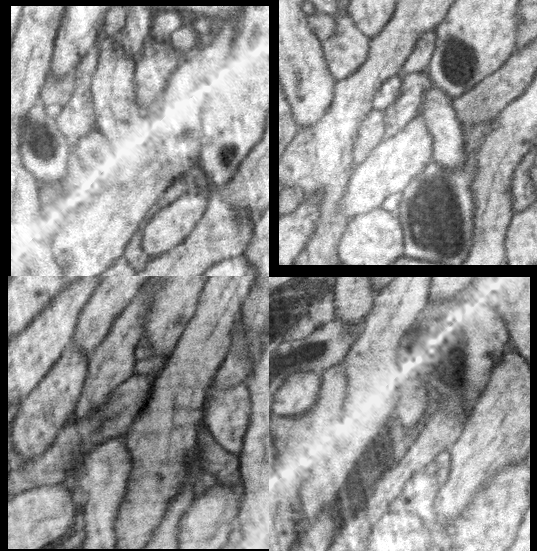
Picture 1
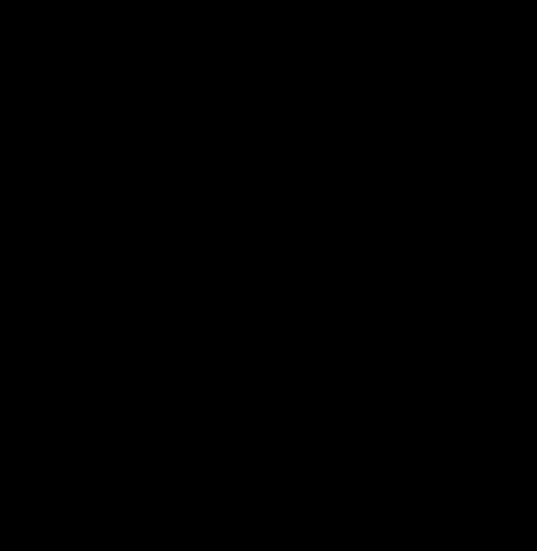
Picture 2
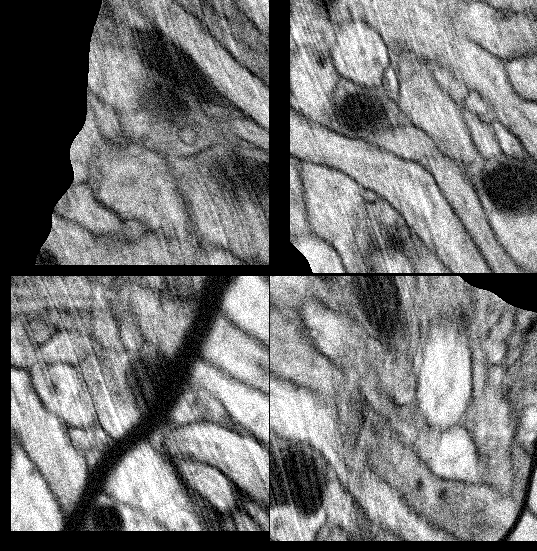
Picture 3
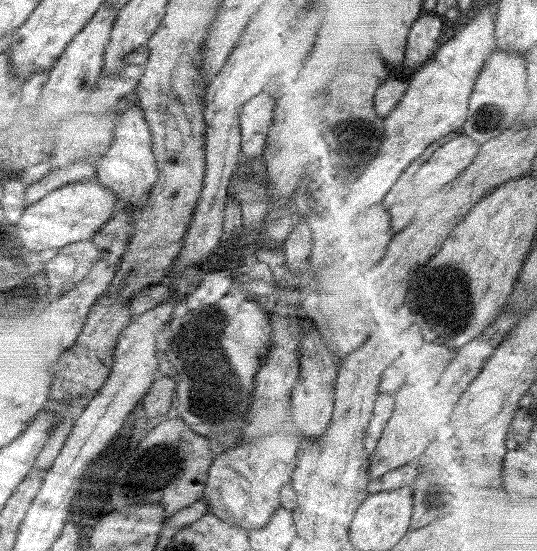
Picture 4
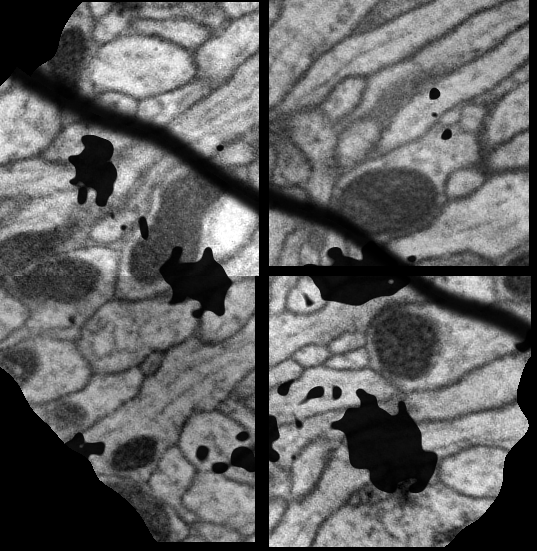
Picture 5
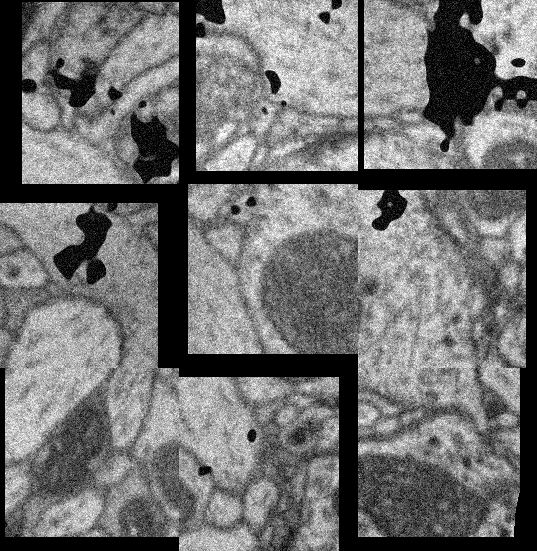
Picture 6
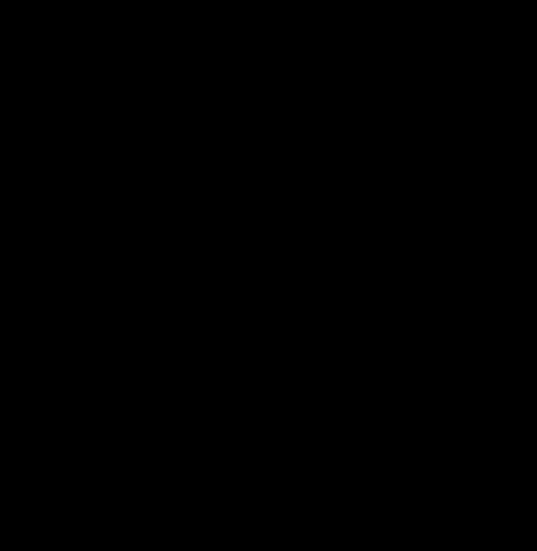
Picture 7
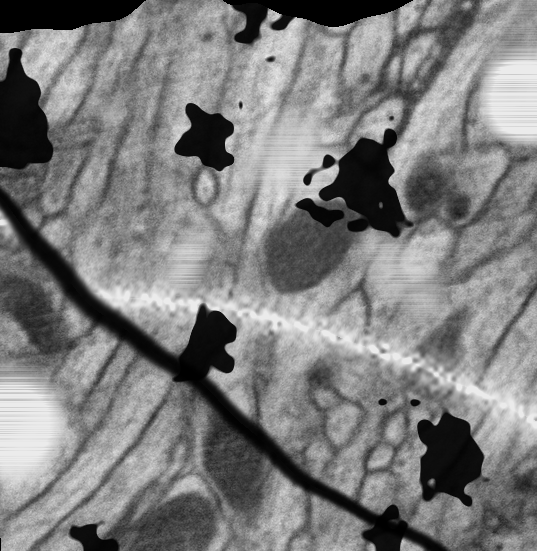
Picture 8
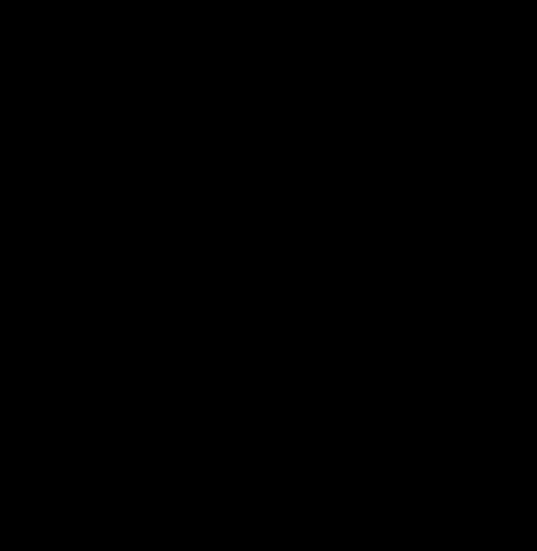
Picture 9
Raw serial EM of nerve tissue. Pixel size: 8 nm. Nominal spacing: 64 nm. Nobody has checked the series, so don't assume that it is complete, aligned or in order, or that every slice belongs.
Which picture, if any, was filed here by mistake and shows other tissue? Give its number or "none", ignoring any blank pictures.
6

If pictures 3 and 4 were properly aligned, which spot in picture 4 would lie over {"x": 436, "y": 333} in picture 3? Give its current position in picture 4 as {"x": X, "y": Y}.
{"x": 16, "y": 248}

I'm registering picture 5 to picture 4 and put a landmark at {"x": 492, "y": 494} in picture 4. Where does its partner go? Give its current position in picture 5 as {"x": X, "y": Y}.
{"x": 300, "y": 534}

